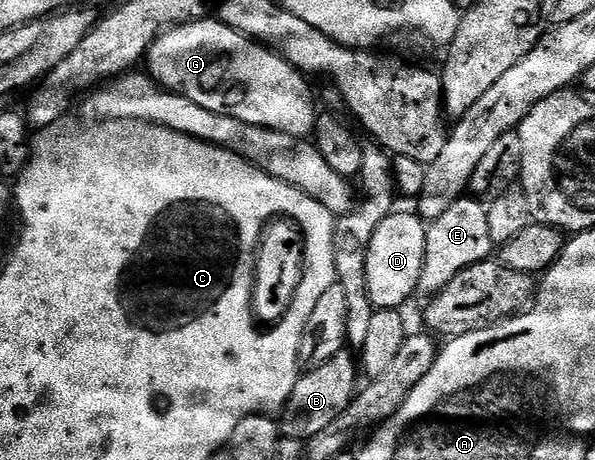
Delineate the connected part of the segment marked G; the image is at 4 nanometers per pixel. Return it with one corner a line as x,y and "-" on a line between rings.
208,17
195,23
186,23
164,31
156,39
145,56
145,67
150,78
160,87
175,91
178,95
189,97
197,105
209,109
209,113
221,113
225,117
237,117
249,125
268,127
281,133
307,137
315,130
315,99
311,96
308,76
289,65
279,55
274,55
268,47
247,38
240,31
226,27
218,18

